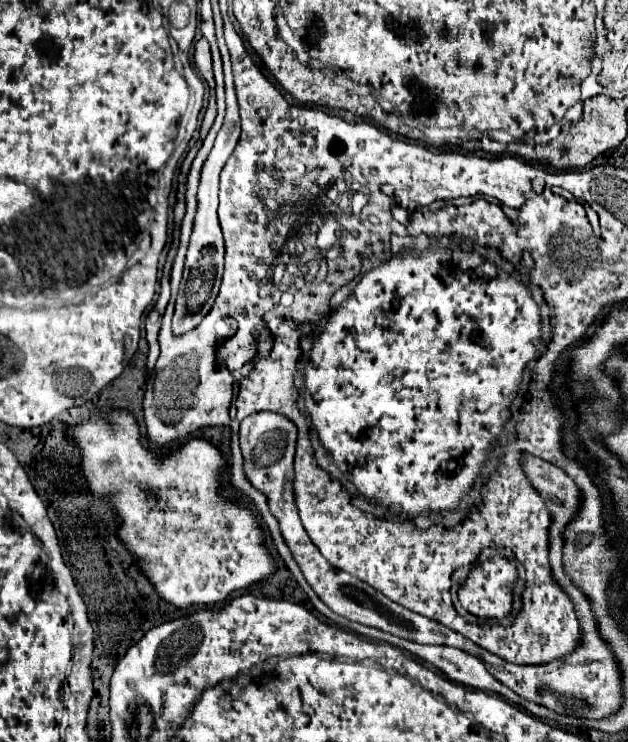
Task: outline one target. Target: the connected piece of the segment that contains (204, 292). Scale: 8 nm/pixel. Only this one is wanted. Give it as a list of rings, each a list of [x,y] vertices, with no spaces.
[[[220,22],[216,24],[216,36],[218,36],[218,46],[220,46],[220,54],[222,54],[222,62],[224,62],[224,80],[226,80],[226,118],[224,124],[218,132],[216,144],[208,156],[208,160],[204,162],[202,168],[202,178],[200,178],[200,188],[198,188],[198,212],[194,218],[194,232],[190,238],[190,248],[188,248],[188,256],[186,256],[186,268],[184,268],[184,278],[180,284],[180,292],[178,292],[178,300],[176,300],[176,310],[174,310],[174,318],[172,318],[172,332],[176,336],[186,334],[190,330],[194,330],[204,316],[210,312],[216,296],[218,296],[218,288],[222,282],[222,266],[224,266],[224,240],[222,240],[222,232],[220,232],[220,224],[218,224],[218,216],[216,216],[216,208],[218,208],[218,178],[220,172],[228,160],[228,156],[232,154],[232,150],[236,148],[236,142],[240,138],[240,114],[238,114],[238,102],[236,102],[236,92],[234,92],[234,80],[232,80],[232,68],[230,68],[230,54],[224,42],[224,30],[220,26]]]

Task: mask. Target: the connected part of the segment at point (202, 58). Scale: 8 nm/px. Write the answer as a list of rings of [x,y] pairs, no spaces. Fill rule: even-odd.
[[[200,38],[200,40],[196,42],[194,62],[196,62],[196,68],[200,70],[200,74],[204,76],[204,80],[212,86],[212,84],[214,84],[214,74],[212,74],[212,56],[210,56],[210,44],[208,44],[206,38]]]

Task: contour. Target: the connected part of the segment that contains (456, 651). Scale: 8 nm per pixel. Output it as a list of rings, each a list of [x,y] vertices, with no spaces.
[[[328,606],[324,608],[324,616],[326,616],[326,618],[330,618],[334,624],[344,626],[344,628],[348,628],[348,630],[356,632],[356,634],[362,634],[362,636],[366,636],[366,638],[380,640],[380,642],[390,642],[392,646],[398,646],[398,648],[402,648],[402,650],[408,650],[410,654],[418,656],[420,660],[424,660],[424,662],[428,662],[428,664],[436,666],[440,672],[444,672],[444,674],[446,674],[452,682],[456,682],[456,684],[464,684],[464,686],[470,686],[470,688],[476,688],[476,690],[484,690],[484,692],[500,694],[500,696],[508,698],[510,702],[514,702],[514,704],[518,704],[518,706],[526,708],[528,712],[530,712],[530,710],[548,710],[548,708],[544,708],[544,706],[538,706],[538,704],[534,704],[534,702],[524,700],[522,696],[518,696],[516,692],[512,692],[510,688],[506,688],[502,682],[498,682],[498,680],[496,680],[496,678],[494,678],[494,676],[486,670],[486,666],[484,666],[484,662],[482,662],[482,660],[478,660],[476,656],[472,656],[472,654],[468,654],[468,652],[464,652],[464,650],[460,650],[460,648],[452,648],[452,646],[424,646],[424,644],[418,644],[418,642],[402,640],[402,638],[392,636],[392,634],[388,634],[388,632],[382,632],[382,630],[376,630],[376,628],[370,628],[370,626],[362,626],[362,624],[358,624],[358,622],[350,622],[350,620],[346,620],[346,618],[342,618],[342,616],[338,616],[338,614],[334,614]]]

